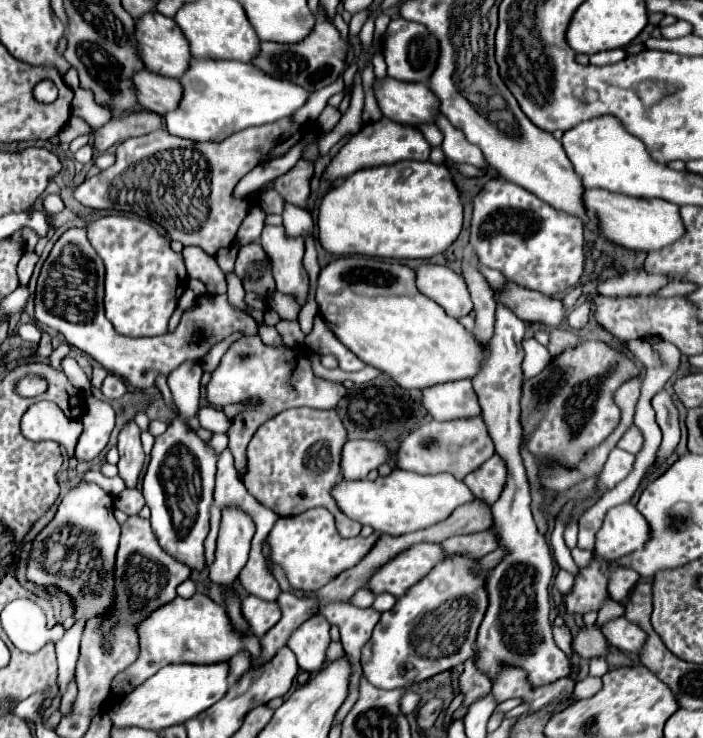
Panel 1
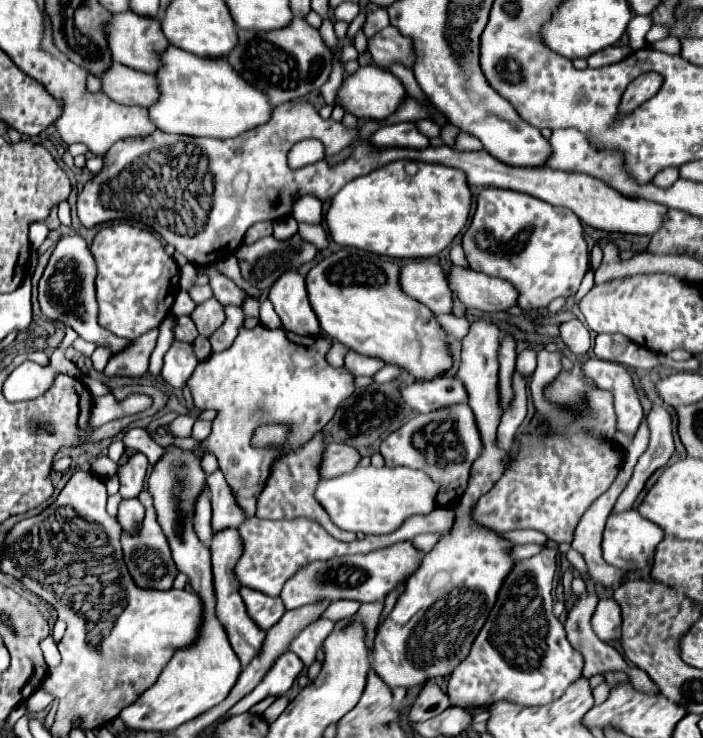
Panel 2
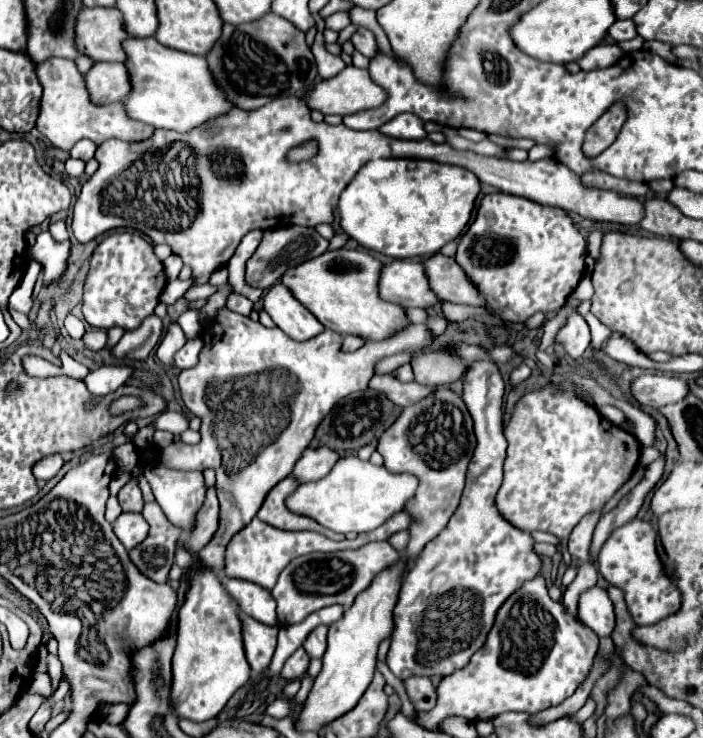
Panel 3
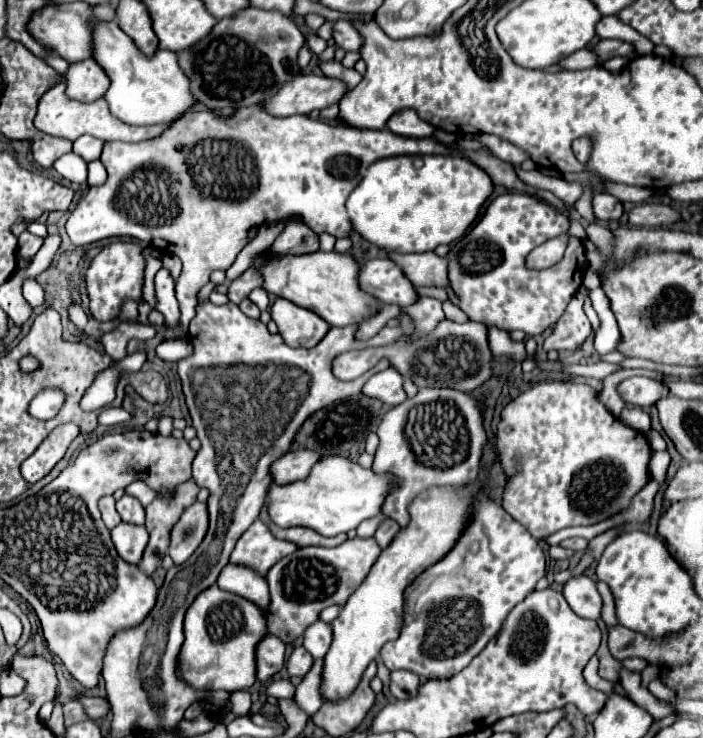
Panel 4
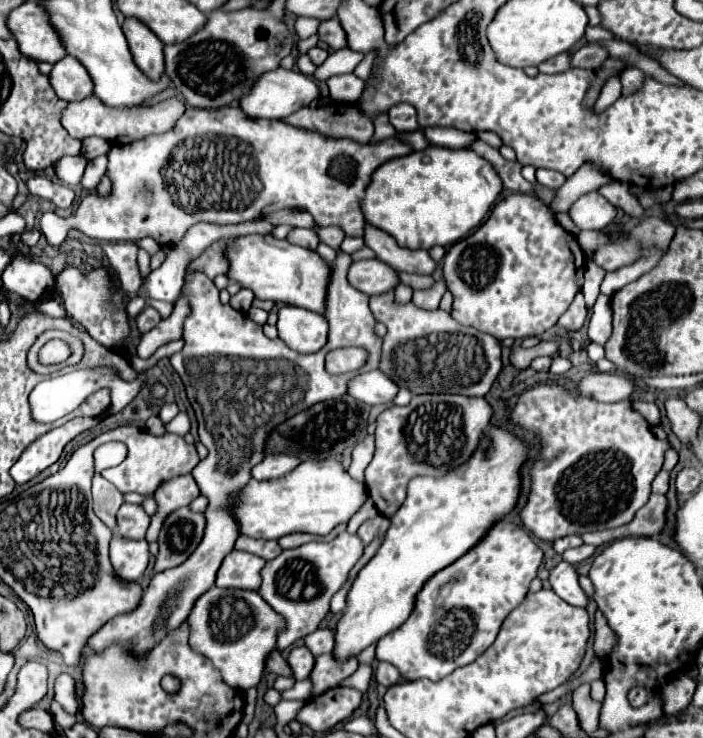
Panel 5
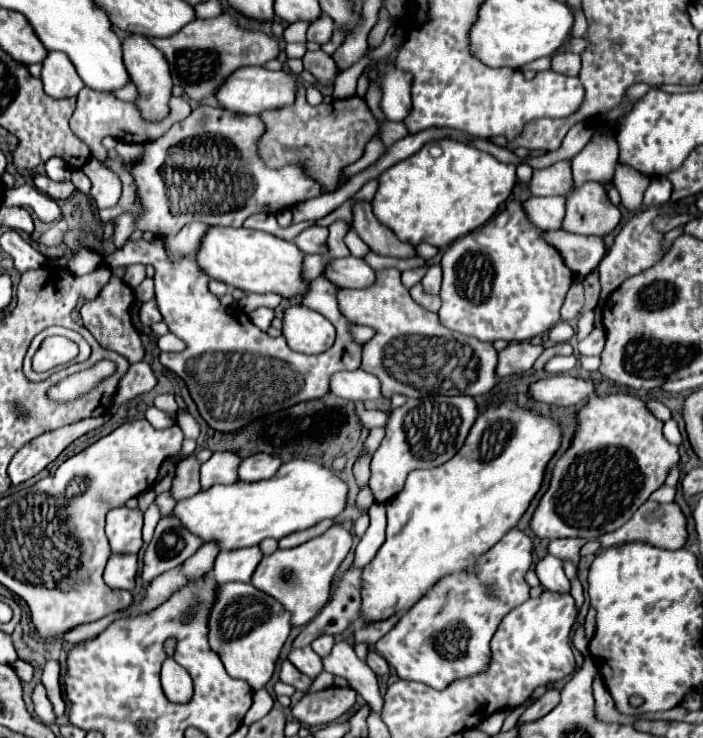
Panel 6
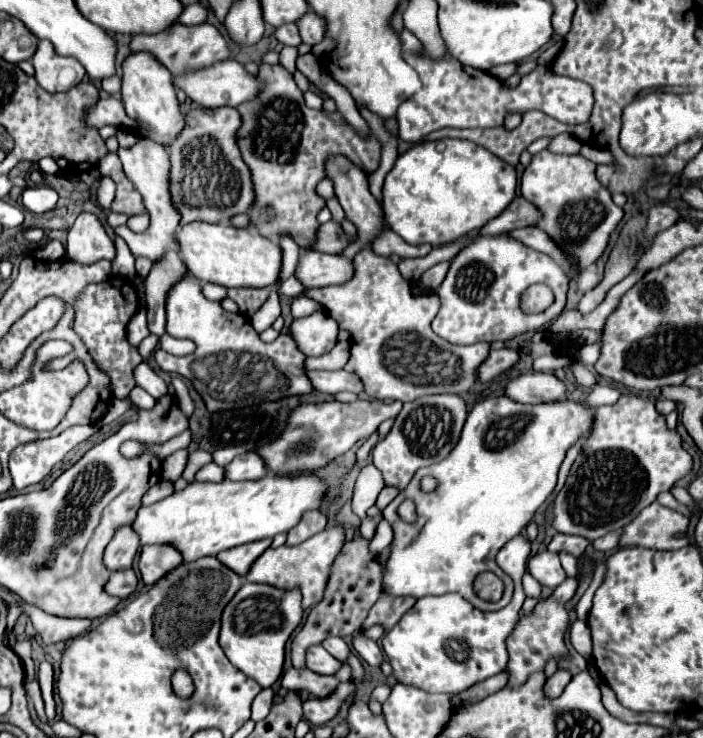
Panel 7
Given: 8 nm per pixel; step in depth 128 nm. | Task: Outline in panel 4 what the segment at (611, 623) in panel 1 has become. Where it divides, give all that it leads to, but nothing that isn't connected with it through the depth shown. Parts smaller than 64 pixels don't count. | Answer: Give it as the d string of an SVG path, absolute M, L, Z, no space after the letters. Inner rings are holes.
M586 574L582 576L570 576L564 582L562 594L566 598L566 602L570 604L570 608L582 616L582 618L590 618L590 620L598 620L600 618L600 608L602 608L602 600L600 594L596 592L594 580L590 580Z

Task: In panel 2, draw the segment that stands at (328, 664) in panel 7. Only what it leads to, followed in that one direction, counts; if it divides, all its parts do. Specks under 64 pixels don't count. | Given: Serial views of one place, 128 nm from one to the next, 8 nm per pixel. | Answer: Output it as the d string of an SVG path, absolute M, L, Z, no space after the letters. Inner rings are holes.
M290 650L284 652L274 662L274 666L264 676L264 680L248 696L244 696L244 700L240 700L240 704L236 704L236 708L232 708L232 712L228 716L232 716L232 714L236 716L240 712L248 712L254 704L258 704L266 696L282 696L294 684L294 680L298 678L302 668L304 668L304 664L294 652L290 652Z

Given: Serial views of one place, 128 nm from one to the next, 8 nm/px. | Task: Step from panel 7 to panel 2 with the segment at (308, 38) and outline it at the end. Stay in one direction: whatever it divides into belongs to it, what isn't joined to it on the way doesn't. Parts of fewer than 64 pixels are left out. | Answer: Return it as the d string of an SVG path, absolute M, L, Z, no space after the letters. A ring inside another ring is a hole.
M386 26L378 34L368 38L368 52L380 68L388 68L392 62L402 62L404 66L412 68L412 42L406 36L400 36L396 28Z

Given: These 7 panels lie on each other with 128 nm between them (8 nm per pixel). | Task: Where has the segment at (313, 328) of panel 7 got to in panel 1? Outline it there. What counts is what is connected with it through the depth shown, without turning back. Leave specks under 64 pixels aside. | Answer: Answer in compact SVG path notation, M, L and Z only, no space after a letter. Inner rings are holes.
M264 226L260 244L272 256L276 290L292 296L302 308L310 292L310 280L302 266L304 238L288 238L284 226Z

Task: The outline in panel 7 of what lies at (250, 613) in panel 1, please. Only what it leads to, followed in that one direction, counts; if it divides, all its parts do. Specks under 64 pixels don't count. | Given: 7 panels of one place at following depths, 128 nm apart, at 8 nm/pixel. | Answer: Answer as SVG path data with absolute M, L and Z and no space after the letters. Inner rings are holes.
M256 540L252 544L242 544L240 548L228 548L228 552L220 552L218 560L222 560L222 564L228 564L228 568L234 568L234 572L240 572L240 576L246 576L254 560L264 550L268 550L270 544L272 540Z

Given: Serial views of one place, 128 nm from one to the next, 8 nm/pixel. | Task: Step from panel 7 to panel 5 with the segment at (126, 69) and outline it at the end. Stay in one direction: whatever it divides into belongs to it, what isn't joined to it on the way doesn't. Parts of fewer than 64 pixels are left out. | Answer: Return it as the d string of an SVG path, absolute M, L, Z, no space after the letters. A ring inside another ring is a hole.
M124 20L122 30L132 50L134 64L150 80L158 80L164 74L164 44L160 44L160 40L156 40L156 36L152 36L152 32L140 24L140 20Z

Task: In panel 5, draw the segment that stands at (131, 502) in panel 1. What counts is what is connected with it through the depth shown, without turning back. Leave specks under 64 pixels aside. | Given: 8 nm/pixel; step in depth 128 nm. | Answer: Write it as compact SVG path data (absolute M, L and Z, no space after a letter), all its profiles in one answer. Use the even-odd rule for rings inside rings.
M114 536L110 542L110 564L114 574L124 582L138 582L148 566L146 540L120 540Z

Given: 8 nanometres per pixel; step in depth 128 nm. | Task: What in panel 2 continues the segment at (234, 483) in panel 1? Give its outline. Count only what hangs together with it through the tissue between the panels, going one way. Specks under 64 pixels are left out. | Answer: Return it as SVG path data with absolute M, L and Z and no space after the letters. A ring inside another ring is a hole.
M218 470L208 476L208 486L212 494L212 532L222 532L226 528L238 528L240 522L246 520L244 512L240 512L236 500L232 498L232 490L228 488L224 474Z

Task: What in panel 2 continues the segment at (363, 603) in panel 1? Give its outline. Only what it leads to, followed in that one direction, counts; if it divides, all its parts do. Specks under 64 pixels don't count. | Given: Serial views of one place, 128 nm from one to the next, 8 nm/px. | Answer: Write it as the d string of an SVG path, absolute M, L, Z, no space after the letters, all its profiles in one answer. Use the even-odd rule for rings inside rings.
M340 600L340 602L332 602L332 606L326 608L326 612L320 616L320 618L328 618L330 622L340 622L348 616L354 616L358 612L358 604L352 602L352 600Z

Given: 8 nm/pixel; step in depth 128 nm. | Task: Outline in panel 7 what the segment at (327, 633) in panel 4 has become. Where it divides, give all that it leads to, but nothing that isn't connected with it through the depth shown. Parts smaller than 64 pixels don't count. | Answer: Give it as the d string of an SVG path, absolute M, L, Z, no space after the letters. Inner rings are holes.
M328 638L328 640L324 640L324 648L326 648L332 656L336 656L340 662L346 662L346 660L350 658L350 654L352 654L352 650L350 650L350 646L346 644L344 638Z

